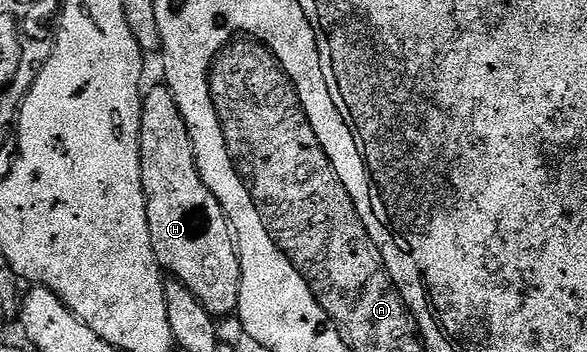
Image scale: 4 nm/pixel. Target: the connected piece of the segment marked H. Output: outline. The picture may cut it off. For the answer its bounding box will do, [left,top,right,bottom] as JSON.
[139,82,241,318]

